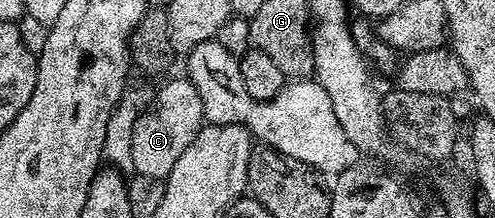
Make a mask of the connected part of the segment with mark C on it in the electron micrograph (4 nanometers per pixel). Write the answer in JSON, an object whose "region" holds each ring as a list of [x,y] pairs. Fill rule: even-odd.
{"region":[[[180,75],[169,81],[153,97],[146,109],[142,108],[135,119],[135,132],[131,135],[132,172],[151,175],[151,179],[164,181],[171,175],[171,167],[179,163],[179,155],[195,143],[195,135],[206,124],[203,99],[189,82],[188,76]]]}

